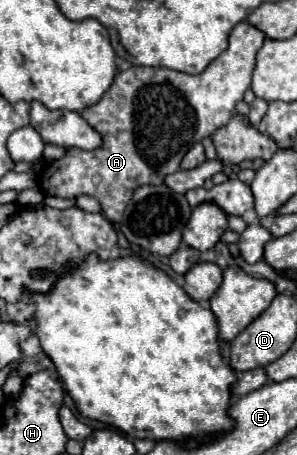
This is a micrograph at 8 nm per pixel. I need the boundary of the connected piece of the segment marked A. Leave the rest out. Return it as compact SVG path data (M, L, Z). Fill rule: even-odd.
M242 21L232 29L226 51L198 75L136 65L120 71L108 93L80 113L102 135L102 145L94 151L66 149L62 159L48 163L40 173L40 191L62 199L90 195L100 201L106 219L120 221L136 187L164 185L164 179L180 169L180 161L194 143L210 137L230 121L236 103L242 101L244 91L250 87L256 53L262 43L264 33Z

